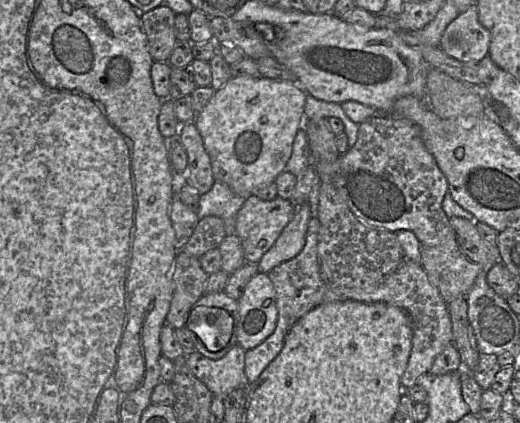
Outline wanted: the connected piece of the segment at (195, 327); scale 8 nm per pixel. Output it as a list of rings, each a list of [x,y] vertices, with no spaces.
[[[191,308],[185,325],[211,352],[218,352],[229,342],[233,330],[232,316],[222,308]]]

